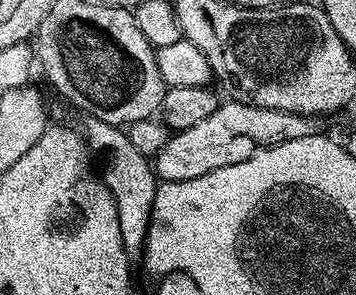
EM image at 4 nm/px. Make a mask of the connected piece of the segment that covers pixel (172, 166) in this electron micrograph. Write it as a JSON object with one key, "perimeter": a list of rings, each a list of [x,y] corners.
{"perimeter":[[[229,99],[218,107],[207,119],[199,119],[186,129],[176,130],[166,144],[152,158],[152,172],[161,181],[186,181],[197,179],[207,171],[215,171],[231,163],[249,159],[267,145],[278,145],[291,139],[314,136],[318,118],[308,113],[293,113],[288,107],[264,109],[248,101]]]}

